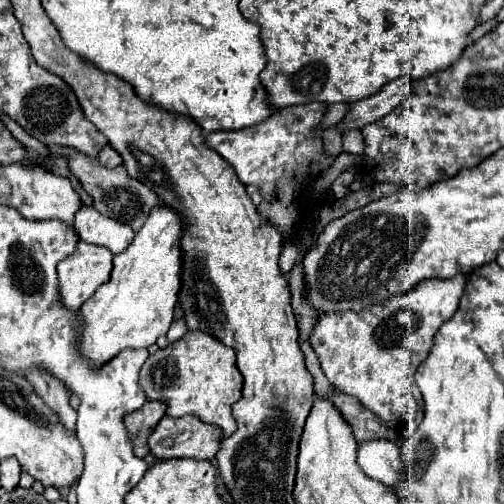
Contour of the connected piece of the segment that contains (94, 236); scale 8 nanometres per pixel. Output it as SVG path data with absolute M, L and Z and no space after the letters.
M83 206L83 210L79 210L75 218L75 230L83 242L105 246L113 254L121 254L135 236L131 226L115 222L89 206Z

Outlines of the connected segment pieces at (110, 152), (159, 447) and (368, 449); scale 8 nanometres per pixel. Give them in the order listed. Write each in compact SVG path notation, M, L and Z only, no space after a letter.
M105 146L101 152L99 152L99 162L103 162L103 166L107 166L107 168L115 168L115 166L119 166L119 164L123 164L123 158L111 148L111 146Z
M163 416L159 424L155 426L151 438L149 438L149 448L151 454L157 460L169 460L169 458L193 458L193 460L213 460L221 444L221 430L215 424L201 422L197 416L181 416L181 418L171 418Z
M367 440L357 448L357 462L361 470L387 486L399 482L399 474L403 472L403 458L399 454L399 446L393 440Z

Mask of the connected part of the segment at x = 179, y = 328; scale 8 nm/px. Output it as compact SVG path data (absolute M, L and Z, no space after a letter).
M179 318L179 320L175 320L173 326L169 328L167 338L169 338L169 342L177 342L177 340L181 340L181 338L185 336L185 332L187 332L187 326L185 326L183 318Z

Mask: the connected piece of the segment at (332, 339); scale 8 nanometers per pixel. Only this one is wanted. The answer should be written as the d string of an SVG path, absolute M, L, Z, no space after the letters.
M457 274L455 278L429 278L407 290L405 294L397 294L387 298L381 304L375 304L367 310L361 312L327 312L319 318L315 332L311 334L311 346L319 356L319 364L323 374L329 378L333 386L337 386L341 392L355 396L365 408L369 408L373 414L377 414L387 426L397 428L399 424L413 422L417 404L411 392L411 386L415 384L415 372L419 364L429 356L433 348L433 338L435 332L443 322L447 322L457 306L459 300L465 292L465 274Z

